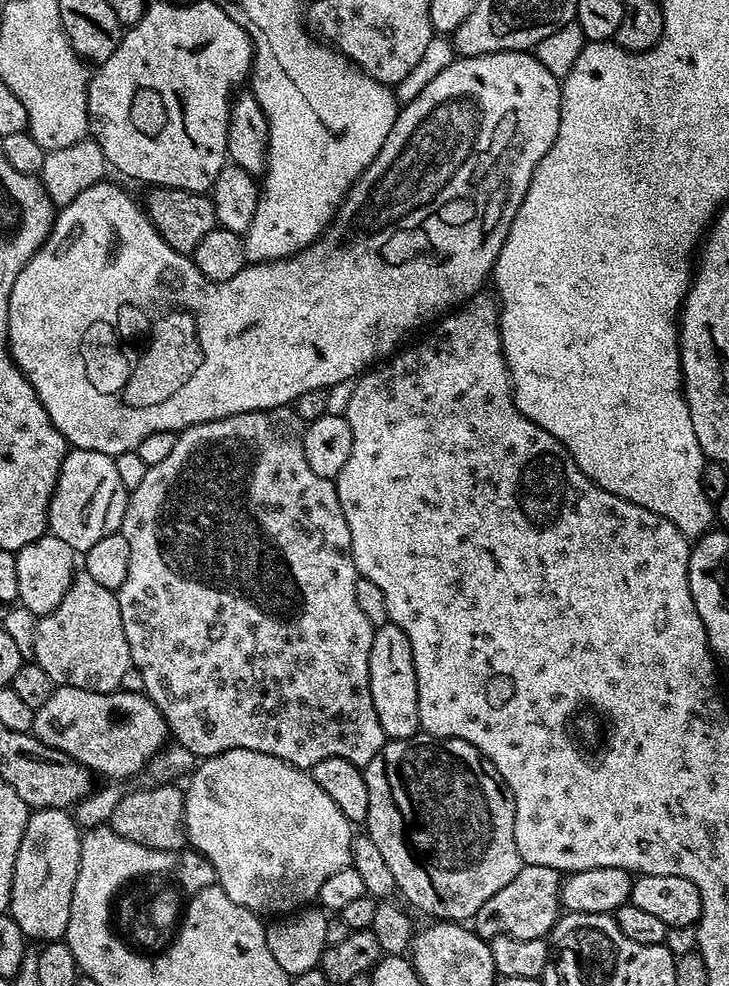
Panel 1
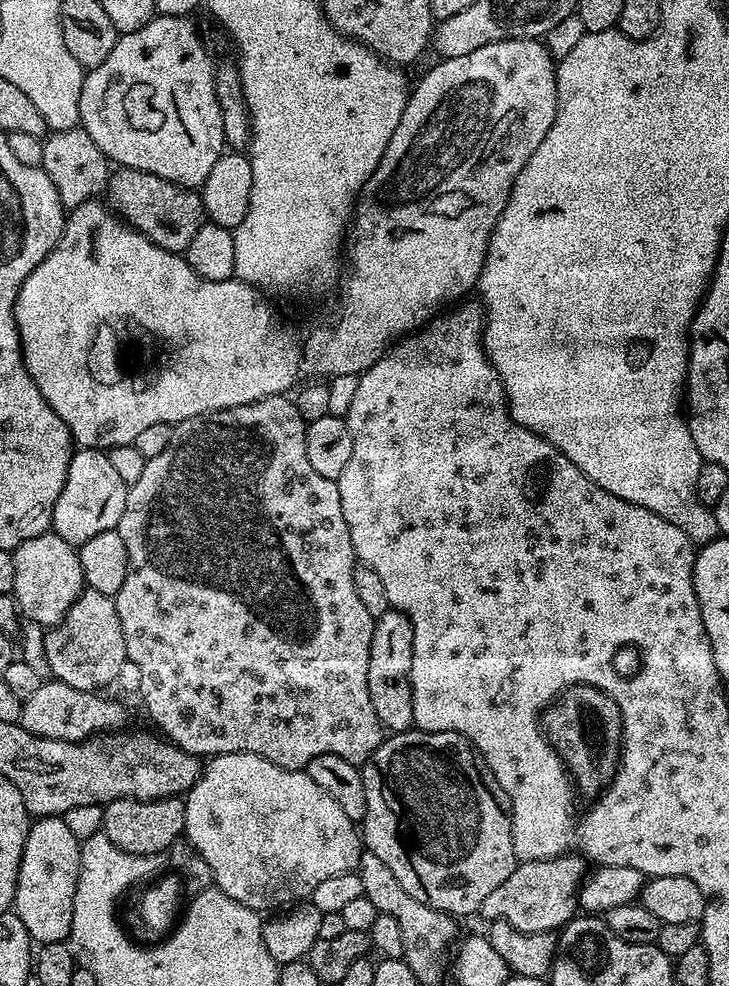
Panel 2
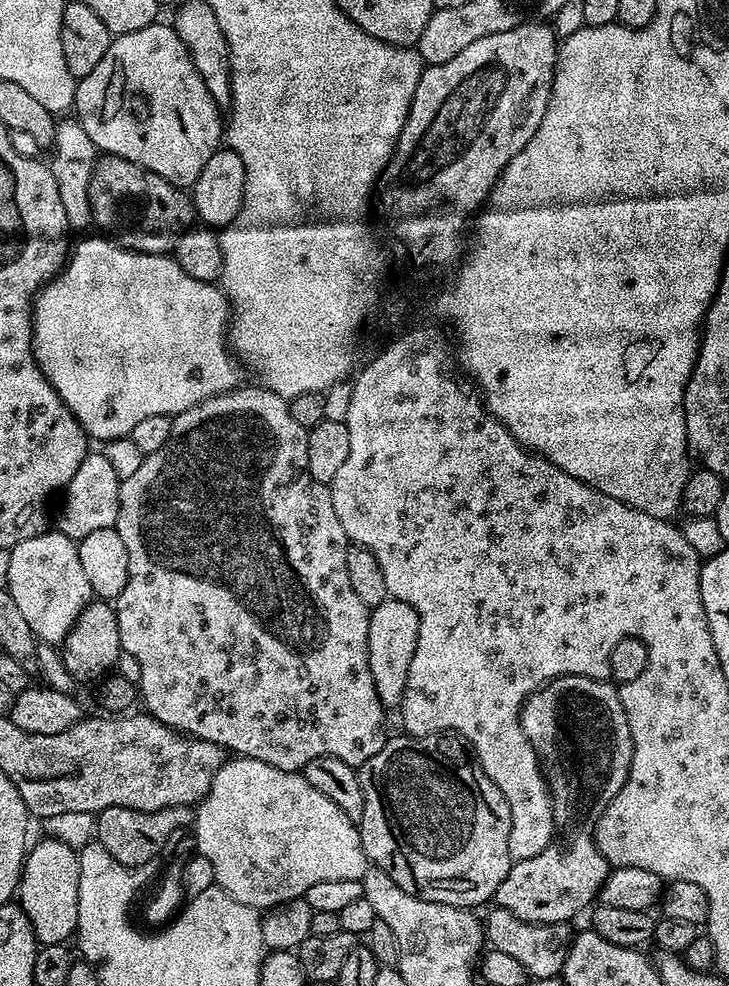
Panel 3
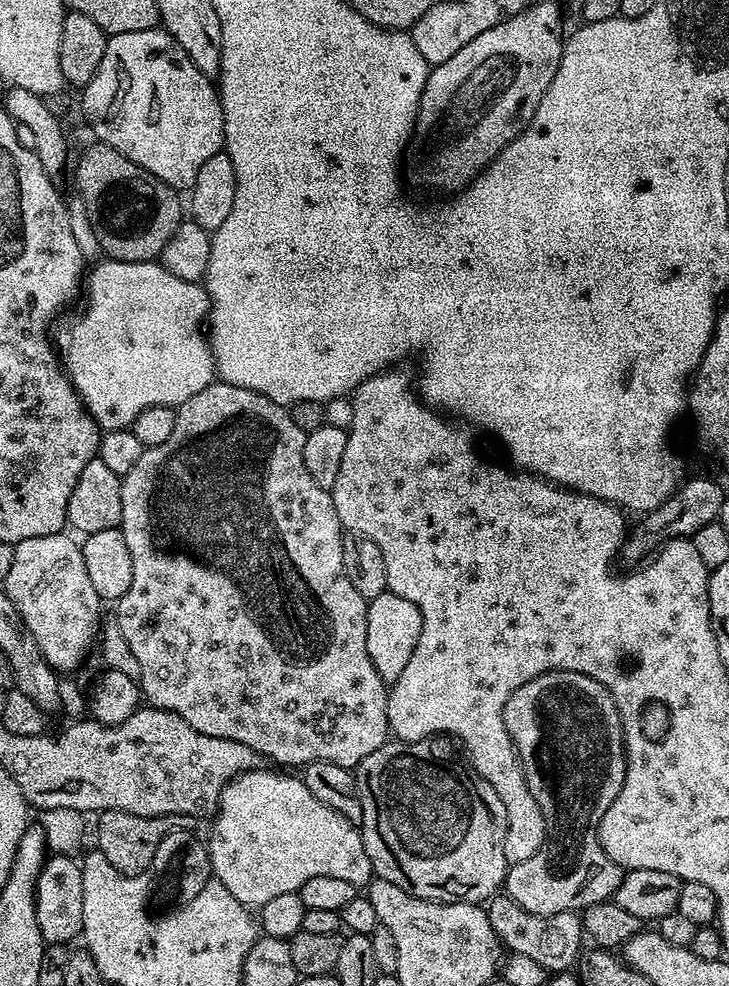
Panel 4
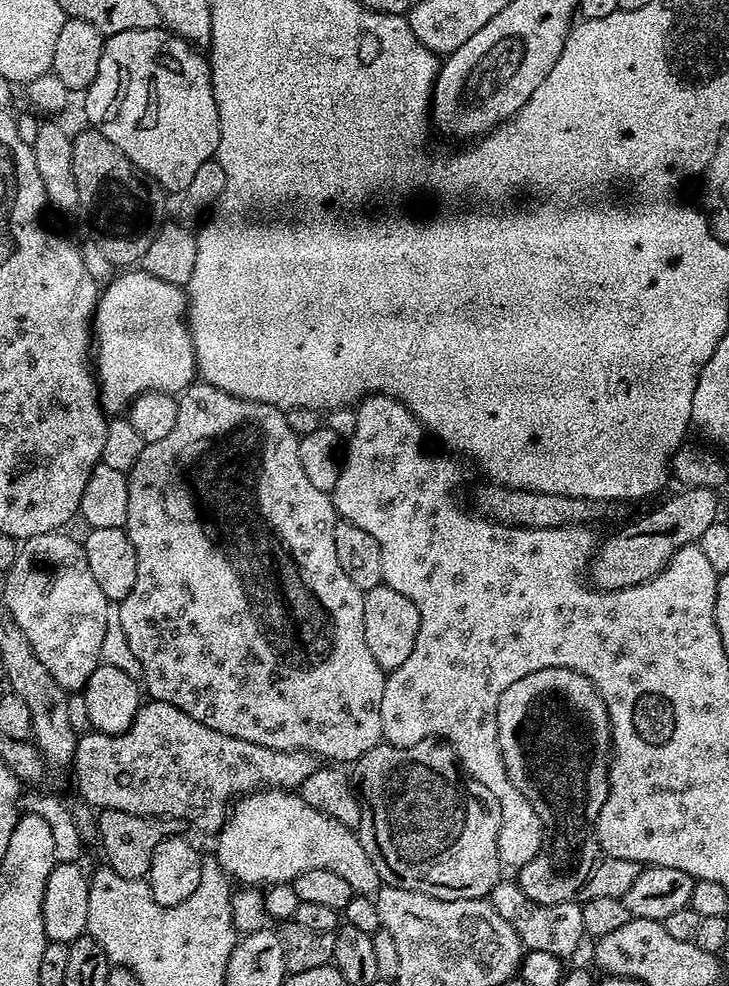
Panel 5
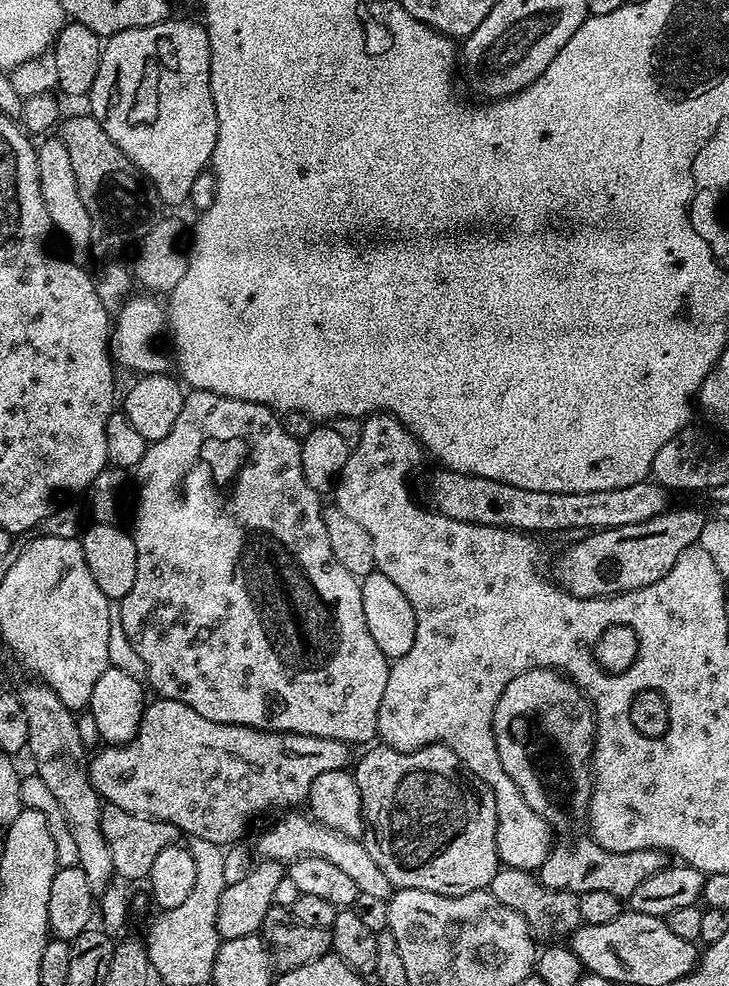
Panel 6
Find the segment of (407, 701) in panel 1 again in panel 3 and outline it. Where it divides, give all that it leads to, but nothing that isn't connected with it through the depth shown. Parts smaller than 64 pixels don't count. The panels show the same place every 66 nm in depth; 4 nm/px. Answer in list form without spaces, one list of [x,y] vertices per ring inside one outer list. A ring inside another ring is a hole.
[[[383,600],[377,608],[368,614],[368,661],[370,674],[374,678],[374,690],[378,690],[378,698],[384,703],[385,709],[399,709],[406,678],[410,674],[410,658],[414,658],[414,650],[418,646],[418,626],[420,619],[410,606],[401,600]]]

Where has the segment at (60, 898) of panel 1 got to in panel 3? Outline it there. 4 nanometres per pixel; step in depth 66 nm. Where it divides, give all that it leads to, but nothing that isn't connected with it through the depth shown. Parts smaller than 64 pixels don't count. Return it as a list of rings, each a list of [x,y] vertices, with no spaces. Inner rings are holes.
[[[43,838],[29,847],[24,868],[20,871],[18,903],[30,918],[40,944],[68,944],[76,935],[78,926],[78,862],[77,849],[51,838]]]

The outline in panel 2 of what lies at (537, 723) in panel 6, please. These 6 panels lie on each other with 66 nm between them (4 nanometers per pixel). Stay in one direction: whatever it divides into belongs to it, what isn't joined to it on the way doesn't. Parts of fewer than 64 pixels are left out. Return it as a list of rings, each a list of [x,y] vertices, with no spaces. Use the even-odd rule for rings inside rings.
[[[575,684],[561,692],[542,713],[544,735],[568,770],[575,791],[599,797],[616,777],[624,727],[620,707],[602,690],[589,684]],[[565,854],[555,856],[549,860],[525,860],[517,863],[516,869],[502,882],[502,886],[496,887],[491,894],[486,897],[486,902],[482,902],[479,915],[485,916],[485,921],[505,920],[514,926],[514,930],[523,932],[550,932],[555,933],[564,927],[569,920],[573,919],[578,912],[578,897],[580,894],[580,885],[586,879],[584,872],[584,860],[580,856]]]

